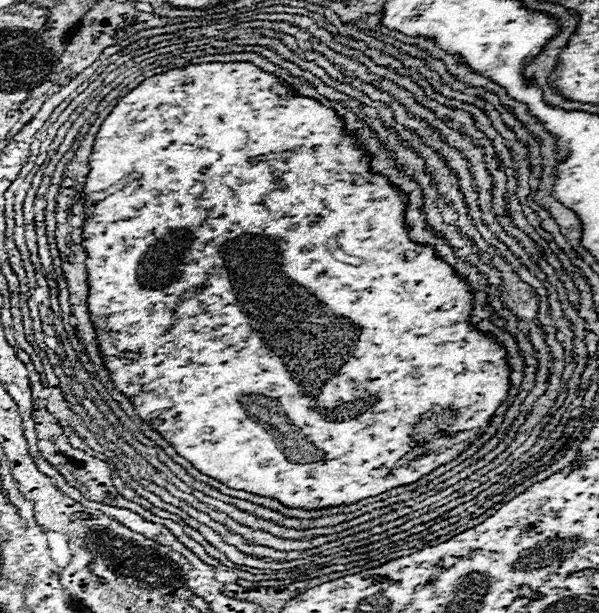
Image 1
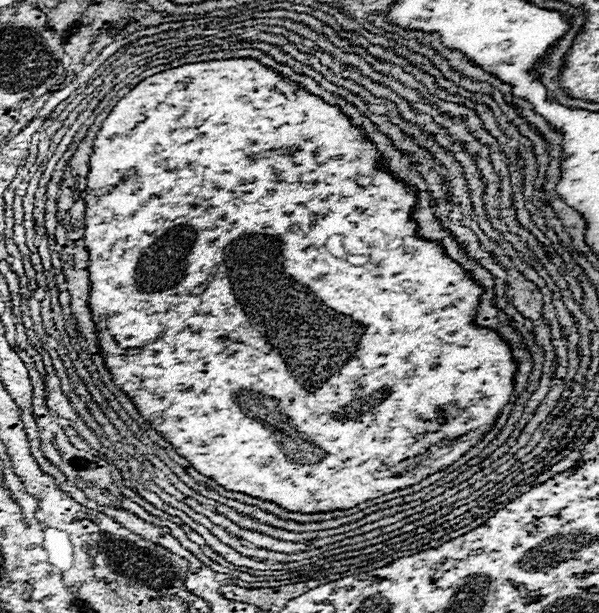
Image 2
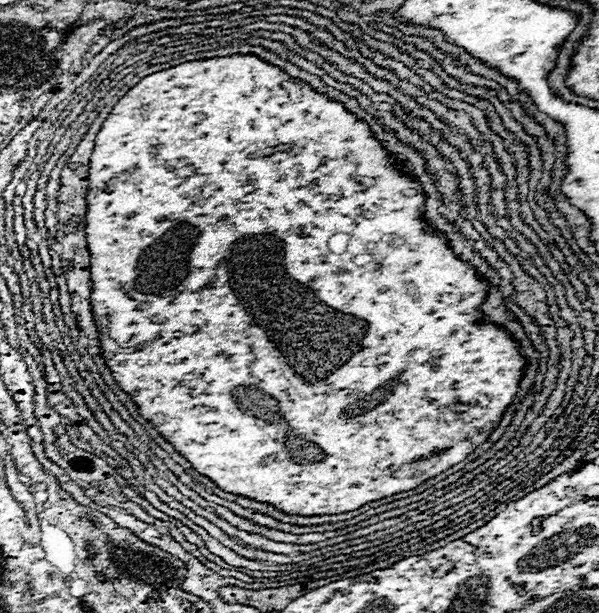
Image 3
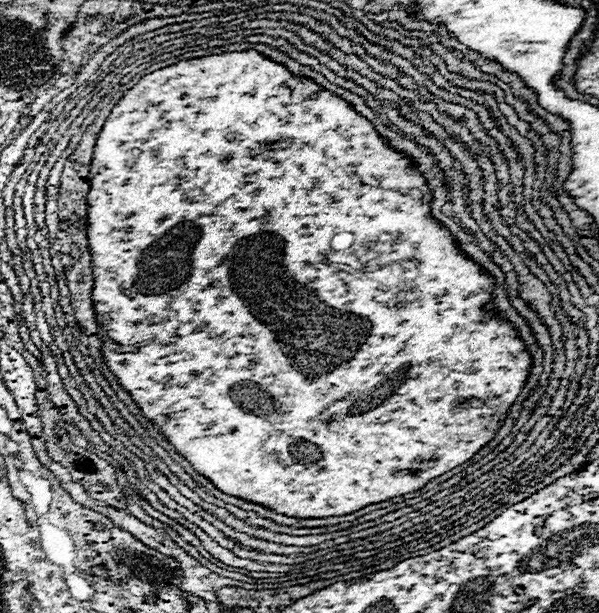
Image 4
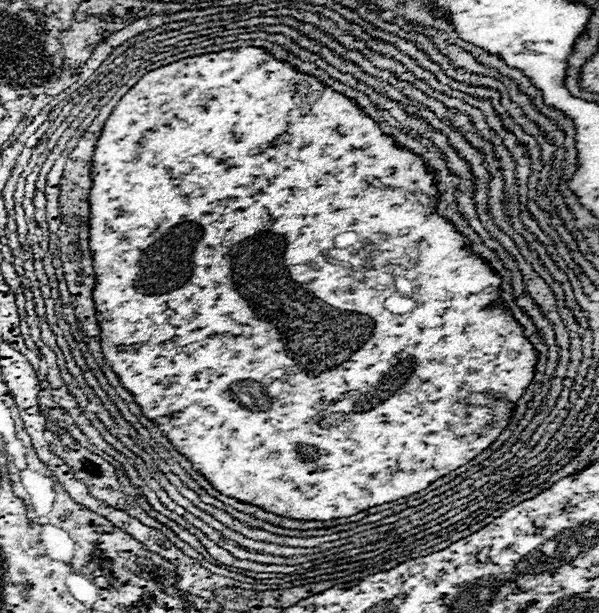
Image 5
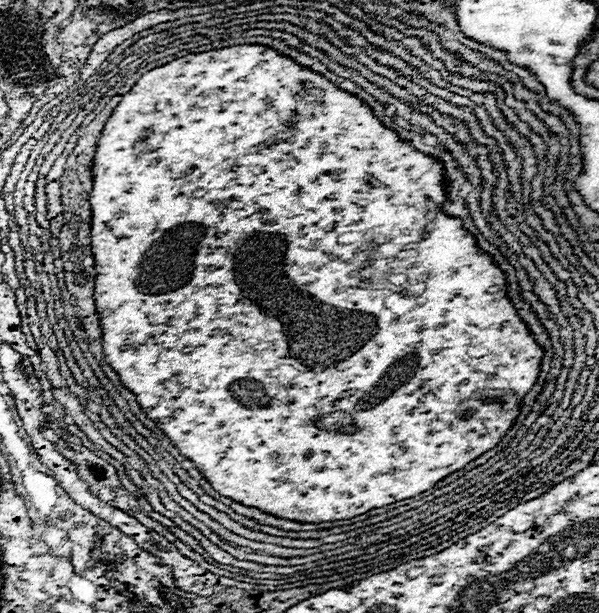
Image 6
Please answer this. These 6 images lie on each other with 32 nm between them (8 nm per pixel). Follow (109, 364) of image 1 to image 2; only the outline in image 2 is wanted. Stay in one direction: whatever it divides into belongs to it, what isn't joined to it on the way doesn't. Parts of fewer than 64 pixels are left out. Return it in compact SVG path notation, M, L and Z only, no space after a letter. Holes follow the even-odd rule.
M212 60L212 62L196 62L196 64L184 64L178 68L170 68L166 72L154 74L146 80L142 80L136 88L132 88L116 106L114 110L108 114L108 118L104 120L96 140L94 140L94 152L90 156L90 174L88 174L88 184L86 184L86 230L84 230L84 244L88 248L88 270L90 270L90 310L92 310L92 322L96 326L98 332L98 344L102 350L102 358L106 362L106 368L112 374L114 384L128 394L128 398L132 400L132 404L136 406L138 414L150 422L150 426L160 432L174 448L176 452L186 458L200 474L216 480L218 484L222 484L226 490L234 490L234 492L244 492L256 498L264 498L264 500L272 500L276 504L280 504L286 510L298 510L298 512L328 512L328 510L338 510L338 508L352 508L364 500L370 498L378 498L382 494L394 492L398 488L406 488L406 486L414 486L420 480L424 480L426 476L438 472L440 468L446 468L448 464L456 462L460 456L464 456L476 442L482 440L482 436L490 430L490 426L494 424L498 410L510 400L510 394L514 390L514 372L516 372L516 364L510 356L510 348L508 344L494 332L488 328L478 328L472 320L476 316L476 306L478 306L478 296L482 294L482 288L478 284L472 282L472 278L468 276L468 272L464 272L456 262L452 262L450 258L446 258L446 254L442 252L442 248L438 246L438 242L428 242L428 240L418 240L416 238L416 224L410 220L410 210L416 204L414 198L414 190L406 188L404 184L396 182L390 174L382 172L376 168L376 160L378 160L378 152L374 150L374 146L370 142L364 140L364 132L360 128L350 126L350 120L336 108L336 106L328 106L324 104L318 96L310 96L308 92L304 92L300 86L286 82L284 76L280 76L274 70L264 68L262 64L258 64L256 60ZM298 130L298 138L296 138L296 146L284 146L284 142L288 142L288 138L292 138L292 134L296 134ZM270 150L292 150L290 154L284 156L274 156L274 158L264 158L264 162L248 162L250 156L254 154L264 154ZM334 234L342 234L344 236L344 248L346 254L356 254L356 256L370 256L372 262L366 262L362 266L354 266L346 260L338 260L334 258L328 250L326 250L326 240Z

